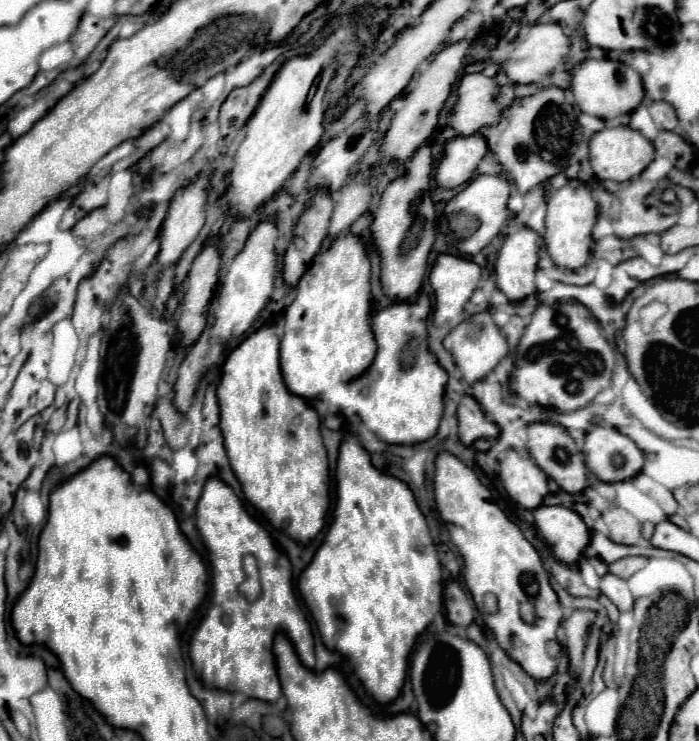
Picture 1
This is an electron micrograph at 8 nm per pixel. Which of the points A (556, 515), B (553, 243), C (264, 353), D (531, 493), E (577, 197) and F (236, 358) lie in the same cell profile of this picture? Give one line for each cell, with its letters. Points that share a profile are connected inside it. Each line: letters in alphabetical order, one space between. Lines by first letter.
A
B E
C F
D

